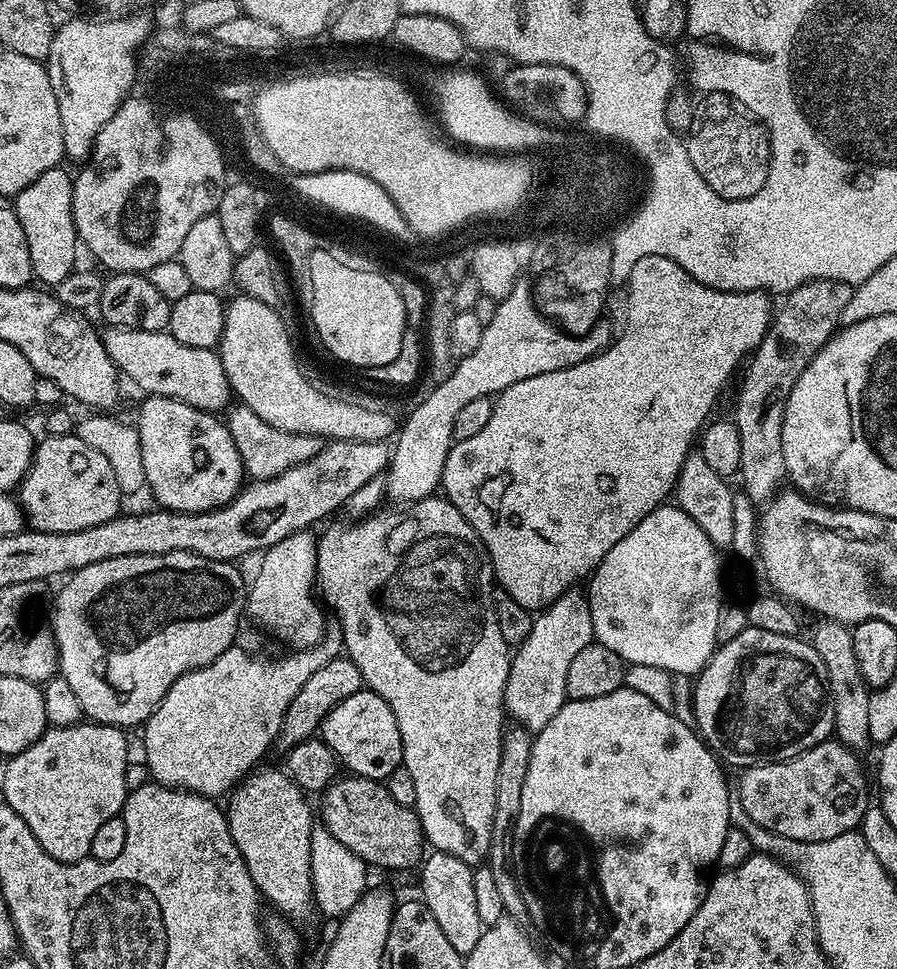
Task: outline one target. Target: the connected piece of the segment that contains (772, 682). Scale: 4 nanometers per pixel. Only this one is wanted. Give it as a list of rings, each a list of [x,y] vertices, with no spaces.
[[[748,627],[746,630],[742,630],[742,634],[738,634],[738,638],[730,638],[730,642],[717,647],[708,659],[708,665],[695,677],[694,683],[696,685],[692,688],[692,716],[696,719],[695,731],[725,765],[733,764],[736,770],[753,768],[755,764],[779,764],[781,760],[792,760],[795,756],[803,754],[808,748],[821,744],[823,740],[829,739],[833,735],[836,723],[834,722],[832,695],[826,678],[826,666],[822,666],[822,658],[818,654],[818,650],[814,650],[811,643],[800,636],[770,634],[766,630]]]

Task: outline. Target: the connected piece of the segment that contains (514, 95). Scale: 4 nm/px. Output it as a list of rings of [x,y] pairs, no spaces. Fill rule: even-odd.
[[[513,63],[511,67],[512,69],[501,78],[501,89],[499,88],[503,99],[511,107],[533,118],[565,120],[568,124],[574,123],[575,120],[583,121],[587,117],[588,95],[586,86],[582,86],[582,78],[578,78],[578,74],[566,70],[564,66],[549,64]]]

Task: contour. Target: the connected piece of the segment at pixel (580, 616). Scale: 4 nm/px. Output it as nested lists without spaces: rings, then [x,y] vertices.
[[[569,590],[543,609],[533,619],[532,629],[525,640],[515,649],[512,665],[508,671],[508,681],[504,691],[504,707],[517,725],[535,734],[541,732],[562,710],[568,700],[566,694],[566,673],[574,663],[574,657],[586,646],[593,643],[592,615],[587,595],[583,591]]]

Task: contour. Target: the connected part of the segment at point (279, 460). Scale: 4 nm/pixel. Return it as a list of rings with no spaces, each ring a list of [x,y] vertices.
[[[237,403],[227,413],[226,423],[230,430],[230,438],[234,438],[234,446],[238,446],[238,454],[244,463],[245,473],[252,480],[278,478],[278,474],[286,474],[286,470],[314,458],[314,454],[318,454],[325,446],[325,441],[319,436],[294,434],[262,422],[262,418],[254,414],[254,410],[241,403]]]

